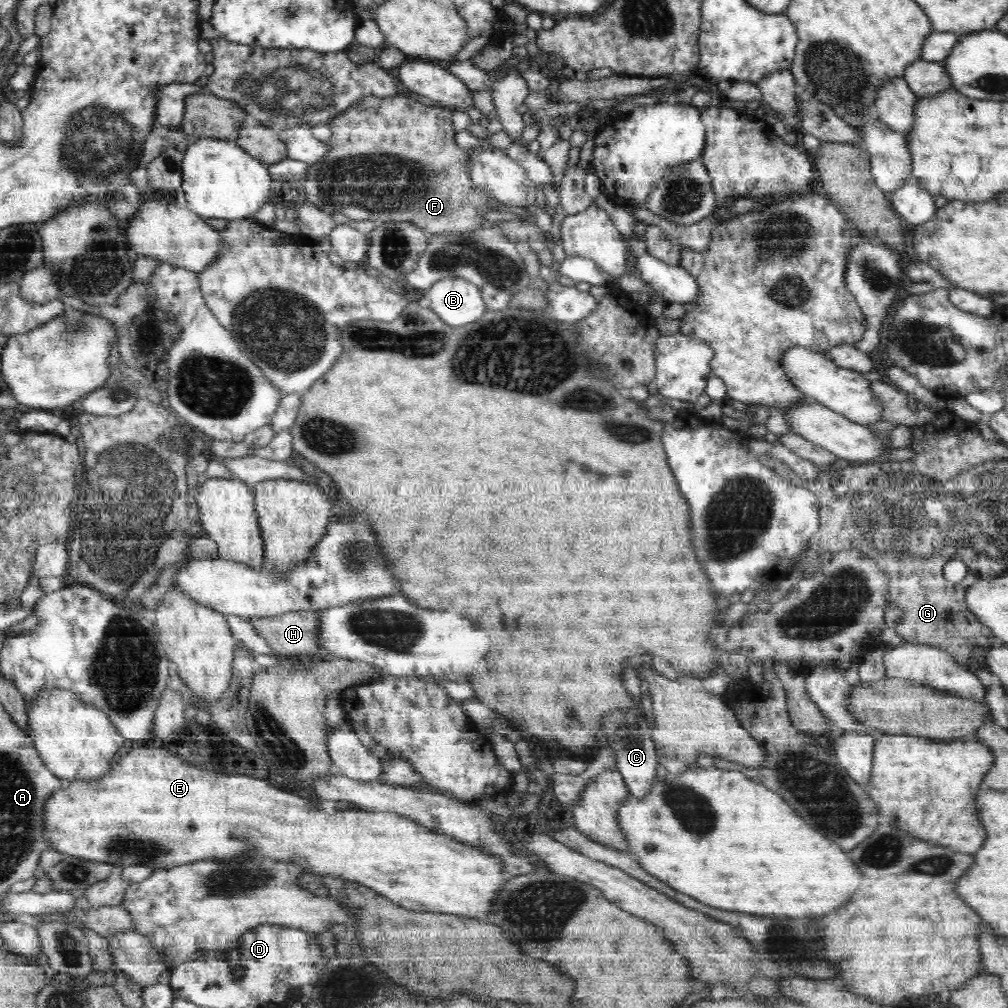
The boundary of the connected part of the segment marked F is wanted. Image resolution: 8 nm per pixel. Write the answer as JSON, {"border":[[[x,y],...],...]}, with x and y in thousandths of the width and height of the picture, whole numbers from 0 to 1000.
{"border":[[[394,93],[383,97],[367,95],[359,99],[359,101],[349,103],[343,111],[337,113],[326,121],[327,129],[329,129],[329,136],[325,139],[325,142],[327,142],[327,151],[315,159],[315,161],[308,162],[306,164],[303,178],[299,181],[300,190],[303,190],[306,200],[313,202],[315,207],[319,207],[327,214],[332,210],[337,210],[337,212],[352,219],[363,218],[376,222],[387,219],[407,221],[418,226],[423,231],[462,231],[466,229],[474,229],[476,222],[478,222],[478,212],[476,212],[476,210],[490,208],[490,206],[486,206],[486,202],[492,198],[491,196],[488,198],[489,194],[480,192],[477,188],[473,188],[473,185],[469,185],[469,181],[466,179],[465,174],[465,157],[467,152],[464,150],[458,150],[452,146],[452,140],[450,140],[450,137],[452,137],[453,129],[448,125],[448,113],[449,111],[447,109],[441,109],[435,105],[422,105],[411,98],[405,97],[405,95]]]}

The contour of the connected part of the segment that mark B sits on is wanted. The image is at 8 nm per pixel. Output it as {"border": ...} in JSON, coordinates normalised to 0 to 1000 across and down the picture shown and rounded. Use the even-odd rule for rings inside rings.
{"border":[[[459,276],[437,277],[423,289],[425,305],[446,323],[473,318],[483,307],[476,286]]]}

